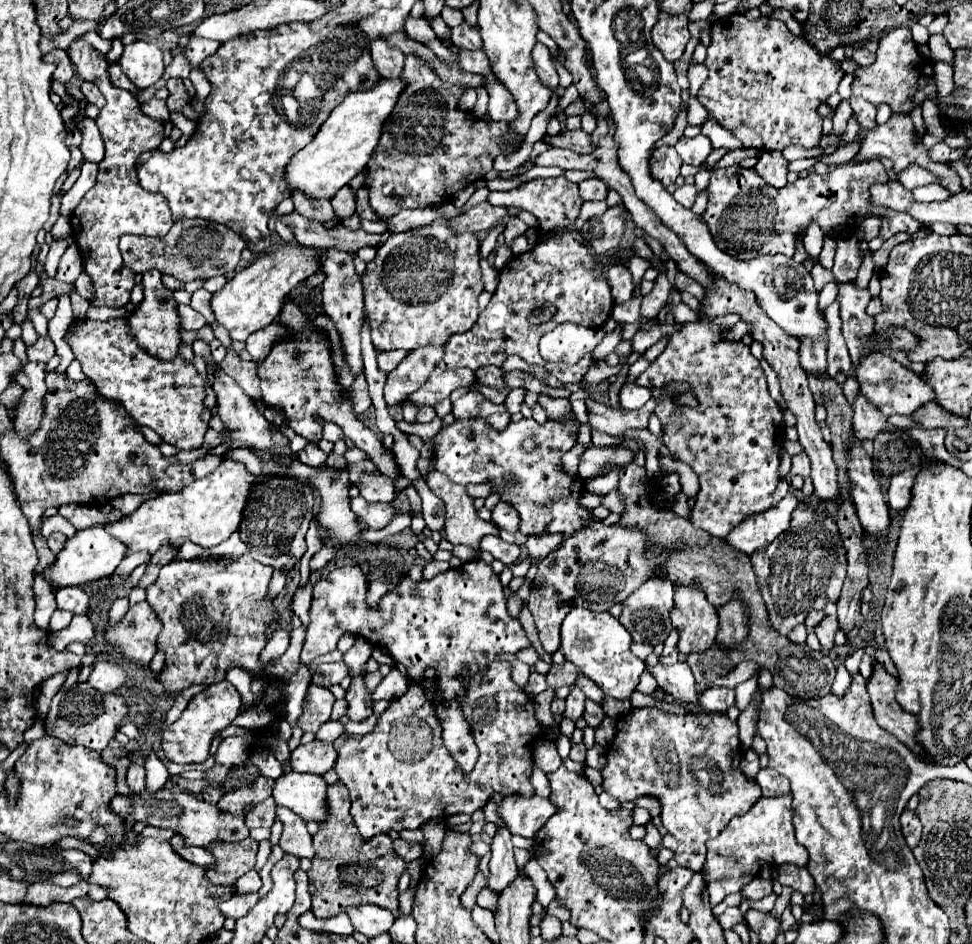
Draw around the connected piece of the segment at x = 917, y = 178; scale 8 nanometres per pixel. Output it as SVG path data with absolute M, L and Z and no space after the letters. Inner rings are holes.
M909 165L908 168L904 168L898 174L898 180L908 190L912 190L916 186L926 186L926 184L936 184L938 182L938 178L935 175L918 165Z

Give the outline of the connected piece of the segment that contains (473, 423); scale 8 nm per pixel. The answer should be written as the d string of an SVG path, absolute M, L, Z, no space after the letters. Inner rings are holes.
M522 418L520 422L510 422L510 426L502 432L492 430L480 420L456 420L436 434L434 466L452 482L462 486L490 478L502 500L512 502L518 510L522 520L520 528L524 534L562 532L566 538L570 538L582 528L580 522L590 518L590 510L578 504L584 490L582 482L576 482L578 476L570 478L560 472L560 460L576 444L576 432L578 420L570 420L566 424L548 420L544 426L540 426L532 418ZM526 436L534 436L540 444L532 454L522 450L522 440Z

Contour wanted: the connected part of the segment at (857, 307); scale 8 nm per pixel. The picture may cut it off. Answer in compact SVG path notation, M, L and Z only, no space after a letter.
M856 282L838 284L838 304L840 304L840 318L842 318L842 332L846 336L846 344L854 362L858 362L864 352L860 350L860 338L874 332L874 318L866 314L866 306L870 302L868 288L858 288Z

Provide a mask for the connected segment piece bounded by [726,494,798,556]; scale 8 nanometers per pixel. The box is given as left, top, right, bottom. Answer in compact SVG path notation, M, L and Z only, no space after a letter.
M786 494L770 510L756 514L754 518L746 518L746 522L740 522L726 536L726 542L736 550L746 552L748 556L754 550L766 548L778 534L782 534L790 526L790 514L796 508L796 504L798 504L796 494Z

